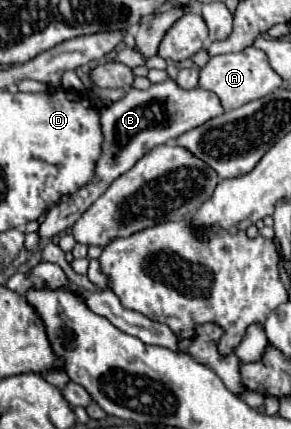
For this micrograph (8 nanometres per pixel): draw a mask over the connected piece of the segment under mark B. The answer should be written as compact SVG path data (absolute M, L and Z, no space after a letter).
M167 80L161 84L151 84L147 90L137 90L129 88L129 92L113 102L103 114L101 114L101 130L103 130L103 146L101 146L101 156L99 162L95 164L95 176L87 186L77 190L75 194L69 196L67 202L55 204L47 218L39 224L39 238L49 240L67 228L75 224L75 220L109 188L109 184L125 174L143 154L147 154L153 146L167 144L181 136L183 132L197 128L205 124L207 120L223 114L223 106L217 98L217 94L211 94L209 90L195 88L195 90L183 90L175 84L175 80Z

